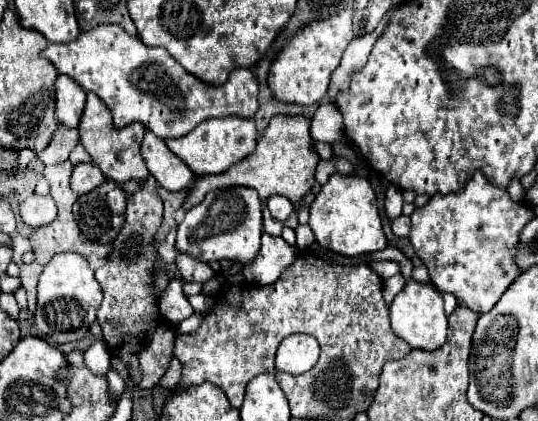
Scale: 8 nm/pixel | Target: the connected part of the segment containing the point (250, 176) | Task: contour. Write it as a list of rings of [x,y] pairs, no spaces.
[[[277,114],[275,118],[271,118],[267,130],[257,140],[255,152],[251,152],[241,162],[233,164],[229,170],[225,170],[221,174],[213,174],[213,178],[197,178],[197,182],[193,184],[193,188],[187,196],[185,210],[199,204],[207,192],[217,190],[217,188],[227,188],[227,186],[255,188],[259,192],[261,200],[267,200],[273,194],[281,194],[299,206],[299,200],[311,190],[311,186],[315,182],[315,166],[321,160],[315,150],[315,140],[311,138],[309,128],[311,128],[311,118],[307,118],[307,116]]]

